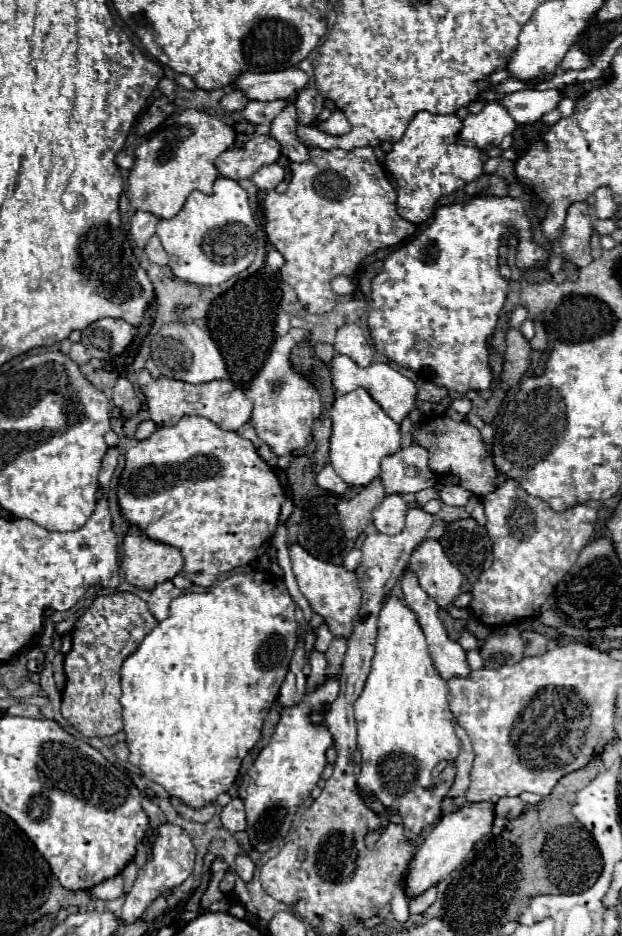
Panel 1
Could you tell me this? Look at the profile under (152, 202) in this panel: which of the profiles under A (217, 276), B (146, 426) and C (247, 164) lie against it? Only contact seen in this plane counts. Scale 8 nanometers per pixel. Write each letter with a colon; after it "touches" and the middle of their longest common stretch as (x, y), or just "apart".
A: touches (187, 197)
B: apart
C: touches (217, 157)

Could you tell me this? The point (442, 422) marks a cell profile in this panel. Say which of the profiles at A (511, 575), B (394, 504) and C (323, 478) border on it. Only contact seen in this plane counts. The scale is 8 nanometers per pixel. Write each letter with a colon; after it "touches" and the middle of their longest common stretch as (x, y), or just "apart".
A: touches (492, 490)
B: apart
C: apart

